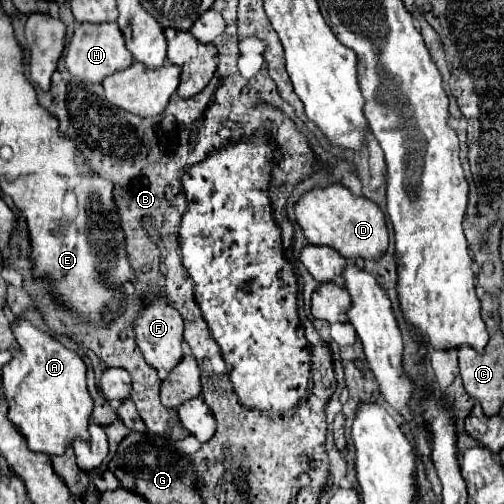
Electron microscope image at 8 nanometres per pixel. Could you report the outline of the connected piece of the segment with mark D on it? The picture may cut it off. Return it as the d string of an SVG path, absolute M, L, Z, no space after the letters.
M329 184L325 188L313 188L305 192L293 206L295 222L303 230L303 236L311 244L333 246L341 256L355 258L379 258L387 250L387 226L379 206L365 196L355 196L341 184Z

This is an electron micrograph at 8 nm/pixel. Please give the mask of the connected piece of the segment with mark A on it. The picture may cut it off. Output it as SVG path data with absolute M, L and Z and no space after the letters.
M17 316L11 328L19 352L3 366L1 390L9 404L7 418L19 428L33 452L43 452L47 456L63 454L65 446L75 438L89 438L87 424L93 400L87 392L85 362L23 316Z

